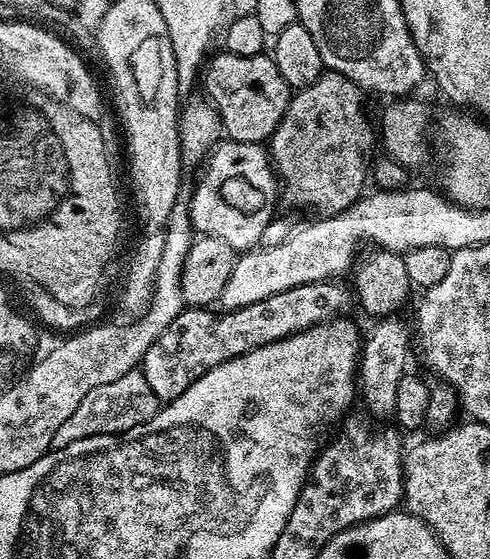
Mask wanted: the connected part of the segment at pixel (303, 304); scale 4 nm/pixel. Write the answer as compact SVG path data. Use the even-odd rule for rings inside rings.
M340 281L303 283L294 289L286 289L286 293L274 293L254 305L241 307L239 310L240 323L248 323L248 327L256 323L256 335L248 335L248 339L244 339L244 347L251 351L254 347L285 339L287 335L296 335L316 323L343 316L347 312L344 310L354 303L354 295L349 288L348 292L342 284L343 282Z

